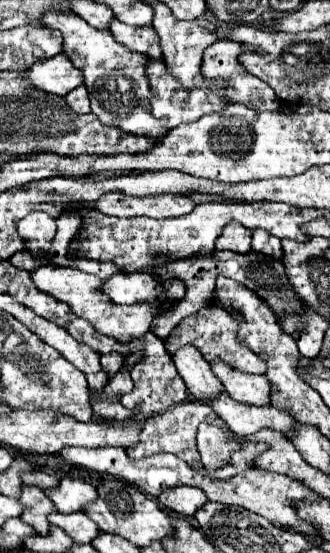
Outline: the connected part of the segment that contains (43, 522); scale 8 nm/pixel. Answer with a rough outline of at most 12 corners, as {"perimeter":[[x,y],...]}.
{"perimeter":[[24,484],[20,520],[40,536],[50,528],[50,498],[40,488]]}

